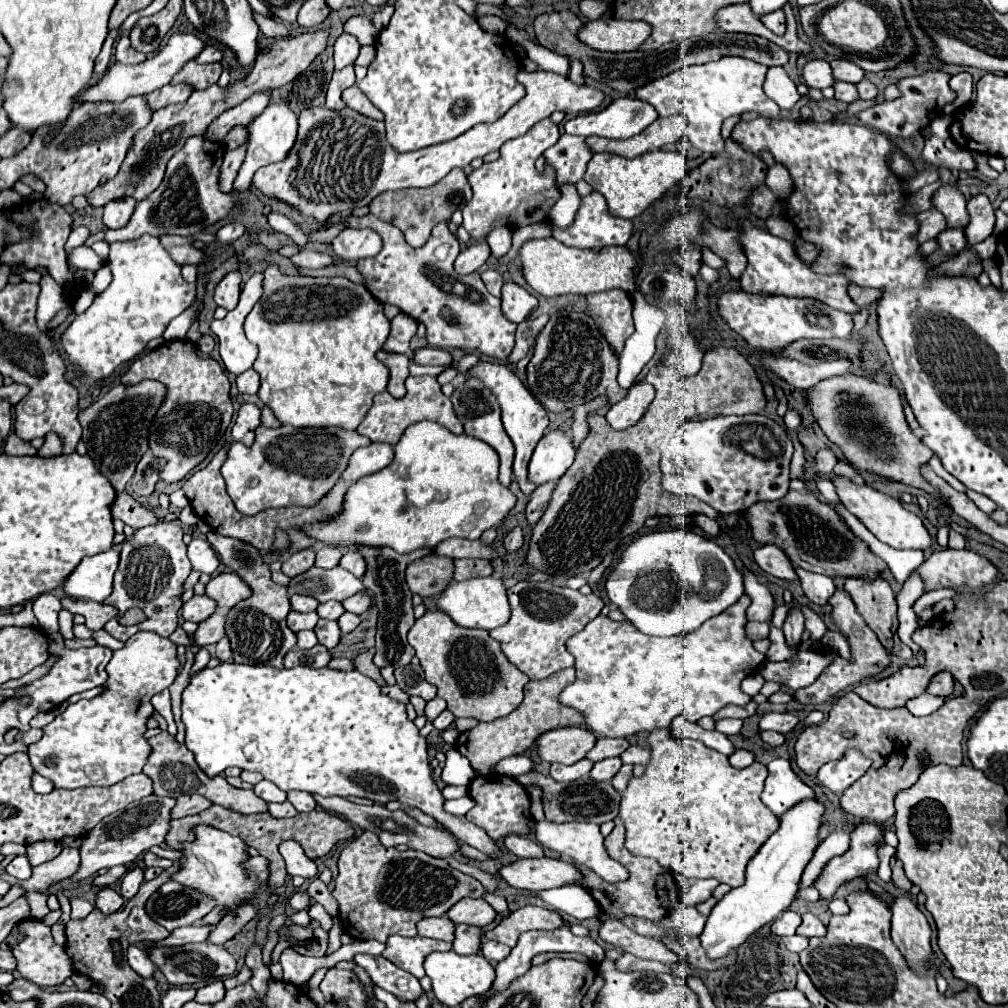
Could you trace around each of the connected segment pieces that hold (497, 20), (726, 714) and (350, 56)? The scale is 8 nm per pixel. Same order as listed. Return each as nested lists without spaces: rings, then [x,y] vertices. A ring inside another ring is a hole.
[[[480,16],[478,18],[478,24],[480,24],[480,28],[482,30],[486,30],[486,32],[492,32],[492,34],[504,34],[504,30],[508,28],[508,22],[506,20],[502,20],[500,16]]]
[[[750,702],[748,706],[732,706],[732,704],[728,704],[728,706],[724,706],[722,710],[718,710],[716,714],[714,714],[714,720],[720,720],[720,718],[748,718],[748,716],[752,716],[752,714],[756,714],[756,702]]]
[[[342,34],[334,44],[334,70],[342,70],[344,66],[350,66],[358,58],[360,44],[354,36]]]

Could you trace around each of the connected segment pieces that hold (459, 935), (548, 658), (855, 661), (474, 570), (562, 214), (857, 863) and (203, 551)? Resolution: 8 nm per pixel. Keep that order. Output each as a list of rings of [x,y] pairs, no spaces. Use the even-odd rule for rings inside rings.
[[[458,924],[456,926],[456,940],[452,942],[456,954],[478,954],[482,946],[482,928],[478,926],[468,926],[468,924]]]
[[[524,580],[508,588],[506,594],[510,600],[512,616],[504,626],[492,630],[490,636],[500,642],[502,652],[508,656],[508,660],[516,664],[530,680],[542,680],[552,676],[554,672],[574,666],[574,656],[566,650],[566,642],[600,614],[604,602],[596,594],[584,596],[578,590],[556,586],[548,580]]]
[[[836,590],[834,596],[830,598],[830,620],[836,624],[836,628],[842,632],[842,636],[846,638],[848,646],[850,646],[850,658],[846,660],[840,654],[836,654],[832,658],[832,662],[824,668],[824,672],[818,676],[818,680],[814,684],[810,684],[808,688],[800,688],[794,692],[794,700],[800,704],[812,704],[812,706],[824,706],[828,702],[832,702],[834,698],[838,698],[838,694],[854,684],[860,684],[872,676],[876,676],[878,672],[886,670],[890,666],[890,654],[888,650],[880,644],[878,636],[868,628],[868,624],[862,620],[862,616],[856,612],[854,602],[850,598],[850,594],[846,590]]]
[[[472,558],[454,560],[454,580],[468,580],[490,574],[492,574],[492,566],[488,560],[472,560]]]
[[[562,190],[560,202],[556,202],[556,206],[552,208],[552,220],[566,228],[572,222],[572,216],[576,214],[576,208],[578,208],[578,192],[576,190],[572,190],[572,192]]]
[[[858,824],[850,834],[850,848],[844,854],[830,858],[816,878],[814,888],[820,892],[820,898],[828,900],[844,882],[874,874],[878,870],[876,848],[880,842],[882,830],[878,824]]]
[[[192,538],[192,542],[188,544],[188,560],[192,564],[192,570],[200,574],[212,574],[220,564],[210,544],[200,538]]]

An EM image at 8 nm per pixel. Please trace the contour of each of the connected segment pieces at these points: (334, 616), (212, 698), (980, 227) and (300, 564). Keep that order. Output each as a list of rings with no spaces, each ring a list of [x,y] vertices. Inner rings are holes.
[[[330,600],[330,602],[324,602],[318,606],[318,616],[320,618],[326,618],[326,620],[338,620],[342,614],[344,614],[344,608],[340,602],[336,600]]]
[[[220,662],[216,668],[204,668],[202,672],[192,676],[190,684],[182,692],[182,722],[186,726],[186,746],[188,746],[188,750],[194,752],[196,764],[200,766],[200,770],[208,778],[216,776],[216,774],[222,774],[230,766],[238,766],[242,770],[260,772],[266,780],[274,782],[284,792],[288,792],[288,790],[308,790],[308,792],[316,792],[320,796],[360,796],[360,798],[368,798],[368,800],[372,800],[376,804],[386,804],[390,800],[398,800],[404,806],[420,808],[422,812],[434,816],[458,840],[474,846],[476,850],[490,856],[492,860],[500,860],[500,848],[496,846],[496,842],[492,838],[488,838],[488,834],[482,828],[476,828],[474,824],[468,824],[464,816],[452,816],[452,814],[446,814],[442,810],[444,798],[442,798],[438,786],[434,784],[434,780],[432,780],[432,770],[430,770],[428,752],[426,752],[426,738],[422,738],[418,734],[418,728],[414,726],[414,722],[406,720],[406,706],[392,700],[392,698],[388,698],[386,694],[382,694],[380,686],[374,680],[370,680],[368,676],[360,674],[358,670],[350,670],[350,672],[340,672],[340,670],[330,670],[330,668],[314,670],[314,668],[308,668],[308,666],[294,666],[290,670],[286,670],[286,668],[278,670],[278,668],[272,668],[272,666],[248,666],[248,664]]]
[[[976,194],[970,198],[968,214],[970,214],[970,222],[964,228],[964,234],[968,244],[972,246],[986,240],[992,234],[996,218],[994,218],[994,208],[984,194]]]
[[[306,548],[306,550],[294,552],[290,558],[286,558],[282,562],[282,572],[288,578],[292,578],[292,576],[298,576],[300,572],[308,570],[312,564],[314,564],[314,550],[312,548]]]

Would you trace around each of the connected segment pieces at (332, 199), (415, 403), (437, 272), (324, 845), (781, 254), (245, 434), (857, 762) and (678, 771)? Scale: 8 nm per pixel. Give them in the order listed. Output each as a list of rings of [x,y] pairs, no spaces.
[[[544,70],[518,72],[516,80],[526,88],[526,94],[500,120],[476,124],[468,132],[464,132],[464,136],[460,136],[456,140],[450,140],[448,144],[436,144],[422,148],[422,150],[416,150],[416,152],[408,152],[408,154],[396,152],[386,142],[382,122],[370,120],[366,116],[360,116],[358,112],[352,112],[350,108],[344,108],[340,112],[332,112],[328,108],[306,108],[298,118],[298,124],[300,124],[298,140],[296,140],[292,152],[288,154],[288,160],[268,164],[268,166],[260,168],[254,174],[254,186],[266,196],[272,196],[272,198],[278,198],[278,200],[282,200],[286,204],[292,204],[302,214],[326,222],[332,214],[352,212],[358,206],[368,206],[380,192],[400,190],[400,188],[426,188],[426,186],[432,186],[438,180],[442,180],[452,168],[466,168],[474,158],[482,158],[482,156],[498,150],[506,140],[512,140],[512,138],[518,138],[520,134],[526,134],[536,122],[540,122],[542,118],[548,118],[554,110],[560,110],[564,114],[592,112],[604,100],[604,94],[600,90],[596,90],[592,86],[576,86],[568,78],[556,76],[556,74],[544,72]]]
[[[408,376],[406,378],[406,396],[392,398],[388,392],[376,394],[372,408],[368,410],[366,418],[360,422],[356,432],[366,436],[366,438],[370,438],[372,442],[396,444],[400,440],[402,432],[406,430],[406,426],[410,426],[414,422],[422,422],[422,420],[432,420],[432,422],[438,422],[438,424],[446,426],[454,434],[464,434],[462,422],[458,420],[450,398],[446,398],[440,392],[440,384],[436,382],[436,378],[434,376],[418,376],[418,378],[416,376]]]
[[[372,214],[364,218],[348,216],[342,224],[348,228],[368,226],[380,234],[382,250],[374,258],[356,264],[364,278],[364,286],[380,302],[394,304],[406,316],[422,322],[426,326],[426,340],[430,346],[478,352],[496,360],[508,358],[514,346],[516,324],[502,314],[500,298],[492,298],[492,294],[488,294],[480,274],[456,274],[454,260],[460,252],[460,244],[448,230],[446,222],[438,222],[428,242],[420,248],[412,248],[396,226],[382,222]]]
[[[210,806],[208,810],[200,812],[200,814],[194,814],[194,816],[188,816],[188,818],[182,818],[182,820],[172,820],[170,822],[170,830],[166,834],[166,844],[174,850],[178,850],[182,846],[182,842],[190,842],[194,840],[190,828],[196,826],[196,824],[208,824],[208,826],[214,826],[214,828],[220,828],[228,834],[234,834],[234,836],[240,836],[248,846],[256,848],[264,858],[270,860],[272,864],[272,880],[268,880],[268,884],[272,888],[280,888],[286,880],[286,868],[284,868],[284,862],[282,862],[282,856],[278,852],[278,844],[282,840],[296,840],[302,844],[304,852],[308,858],[320,858],[320,856],[326,856],[332,846],[340,840],[346,840],[346,838],[352,838],[354,836],[354,828],[340,816],[336,814],[330,814],[322,808],[316,808],[312,812],[306,812],[306,814],[296,814],[292,818],[272,818],[268,812],[264,814],[252,814],[252,816],[244,816],[244,814],[238,814],[238,812],[232,812],[228,808],[222,808],[222,806]]]
[[[750,222],[740,224],[740,242],[748,256],[748,266],[740,276],[742,290],[752,294],[780,294],[780,296],[794,296],[794,298],[814,298],[834,310],[842,310],[854,314],[858,306],[848,296],[848,278],[844,274],[816,274],[812,264],[800,260],[792,242],[772,236],[766,230],[752,226]]]
[[[242,404],[232,426],[232,440],[250,446],[254,440],[254,430],[260,424],[260,408],[254,404]]]
[[[846,752],[844,758],[836,760],[836,762],[828,762],[824,764],[818,774],[816,780],[828,788],[834,794],[844,792],[844,788],[848,788],[854,780],[860,778],[860,774],[866,772],[866,768],[872,762],[864,756],[860,756],[860,752]]]
[[[656,728],[654,732],[648,734],[646,742],[652,750],[652,756],[646,764],[646,772],[642,776],[632,776],[632,780],[628,782],[628,788],[622,792],[622,802],[620,802],[620,812],[618,812],[618,818],[622,820],[622,824],[626,828],[626,848],[636,856],[654,858],[662,868],[682,874],[686,878],[716,878],[718,882],[724,882],[728,886],[742,886],[746,864],[756,856],[760,846],[780,828],[780,820],[776,816],[772,816],[772,812],[768,812],[768,808],[764,808],[764,804],[760,800],[760,792],[764,790],[764,780],[766,780],[766,766],[760,762],[754,762],[754,764],[738,770],[738,768],[730,766],[728,756],[724,756],[712,748],[704,748],[704,744],[700,744],[698,740],[674,738],[670,728]]]

